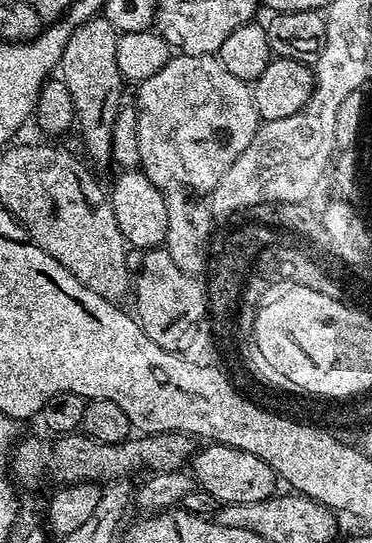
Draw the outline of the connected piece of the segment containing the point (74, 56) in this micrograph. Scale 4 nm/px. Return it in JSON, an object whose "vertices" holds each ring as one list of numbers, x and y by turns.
{"vertices":[[103,16,87,20,71,32,59,63,59,77,67,84,67,92,71,92,75,104,75,126,81,129,84,157,90,163,108,163,113,157,113,125,123,105,123,79,119,64,115,64,118,37,117,30]]}

